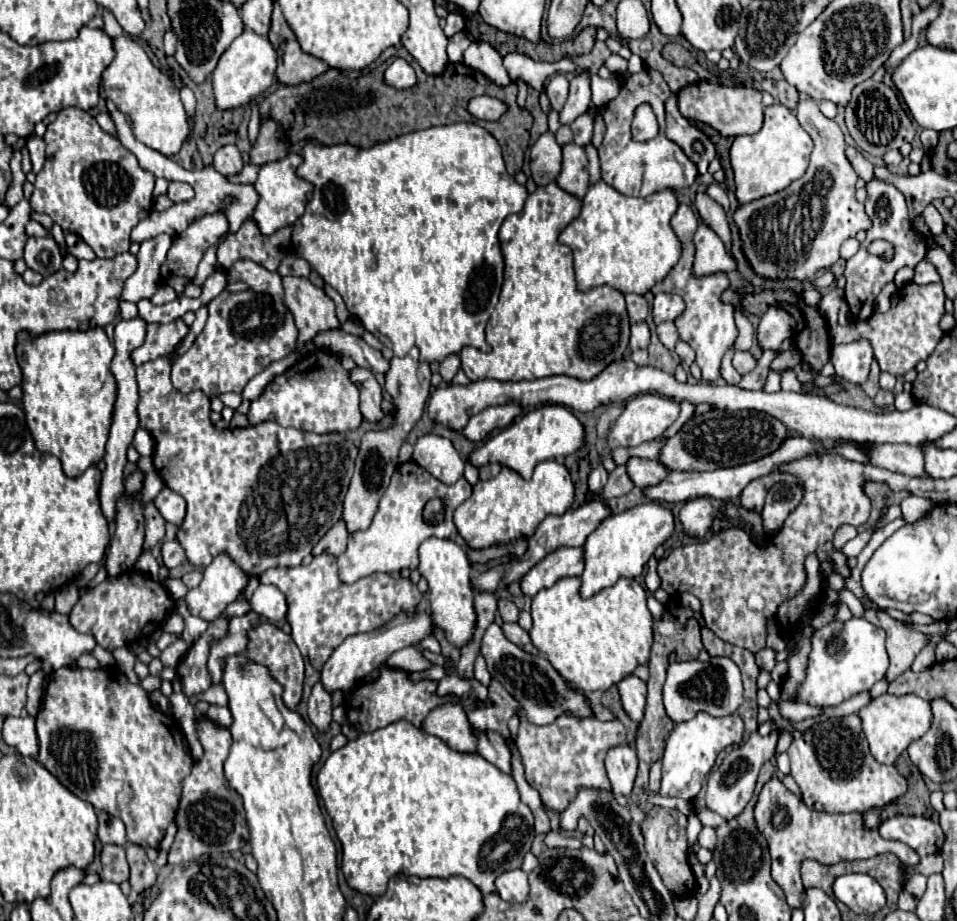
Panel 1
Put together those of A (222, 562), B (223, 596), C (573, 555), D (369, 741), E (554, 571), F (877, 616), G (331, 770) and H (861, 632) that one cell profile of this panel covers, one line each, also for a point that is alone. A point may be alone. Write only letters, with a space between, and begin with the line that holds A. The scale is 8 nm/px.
A B
C E
D G
F
H

